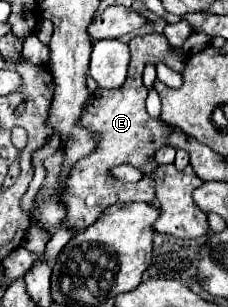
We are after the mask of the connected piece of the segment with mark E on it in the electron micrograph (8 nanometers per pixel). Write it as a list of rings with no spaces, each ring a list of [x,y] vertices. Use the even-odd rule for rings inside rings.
[[[143,34],[143,36],[135,36],[133,40],[129,40],[129,48],[131,48],[131,64],[129,64],[129,74],[127,80],[121,88],[115,90],[95,90],[91,92],[89,100],[87,100],[87,110],[83,110],[83,126],[87,126],[87,130],[91,130],[97,136],[97,144],[95,150],[87,156],[81,158],[79,162],[75,162],[75,166],[71,168],[71,174],[67,176],[67,182],[63,182],[63,186],[59,186],[59,174],[63,168],[63,154],[55,152],[53,156],[49,156],[43,166],[47,170],[47,176],[43,180],[43,186],[39,190],[39,194],[35,196],[35,202],[39,202],[39,198],[49,198],[51,194],[59,196],[59,202],[63,202],[63,206],[67,208],[65,220],[63,224],[75,232],[83,232],[91,222],[95,222],[99,218],[99,214],[117,202],[153,202],[155,198],[155,188],[153,188],[153,170],[157,168],[157,164],[151,160],[153,152],[163,148],[167,144],[167,136],[171,132],[179,132],[177,128],[161,122],[161,120],[153,120],[147,110],[145,110],[145,98],[147,98],[147,88],[143,86],[143,68],[147,62],[157,64],[159,60],[163,60],[169,68],[173,70],[183,70],[187,58],[173,54],[171,46],[167,44],[163,34]],[[119,164],[131,164],[135,168],[139,168],[145,178],[139,182],[117,182],[115,178],[109,176],[109,170],[113,166]]]

